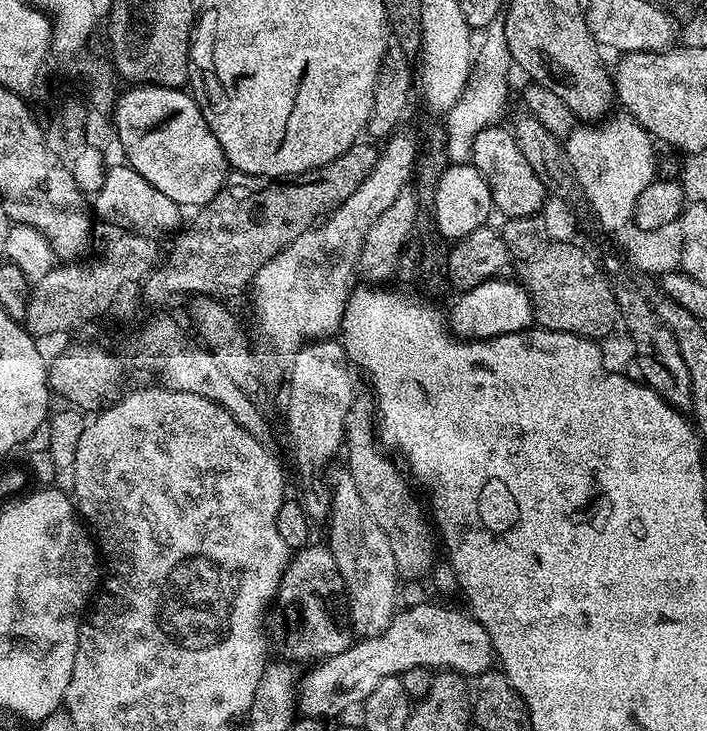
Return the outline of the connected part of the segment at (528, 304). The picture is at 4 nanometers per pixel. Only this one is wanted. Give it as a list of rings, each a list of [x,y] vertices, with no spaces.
[[[493,278],[478,286],[459,293],[452,313],[447,313],[448,327],[453,336],[466,340],[489,340],[495,336],[505,336],[515,332],[527,332],[533,327],[534,313],[532,299],[523,283],[505,278]]]

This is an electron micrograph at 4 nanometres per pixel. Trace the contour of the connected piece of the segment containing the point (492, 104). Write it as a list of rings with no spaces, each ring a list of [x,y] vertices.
[[[497,17],[483,29],[482,44],[477,47],[473,57],[471,72],[467,84],[458,102],[445,113],[444,122],[447,126],[448,159],[452,164],[469,163],[472,158],[474,140],[486,127],[493,127],[499,120],[500,112],[508,106],[510,82],[508,77],[514,73],[515,64],[509,47],[506,46],[505,22]]]

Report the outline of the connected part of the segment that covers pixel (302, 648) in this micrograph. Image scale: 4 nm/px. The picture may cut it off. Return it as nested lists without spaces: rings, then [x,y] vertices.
[[[327,547],[301,548],[289,559],[276,591],[276,599],[272,601],[266,616],[266,636],[271,647],[272,644],[276,647],[276,652],[280,655],[277,657],[288,662],[297,662],[296,660],[319,662],[328,656],[342,654],[342,650],[346,650],[354,643],[354,633],[346,615],[344,583],[338,574],[338,566],[334,562],[332,553]]]

